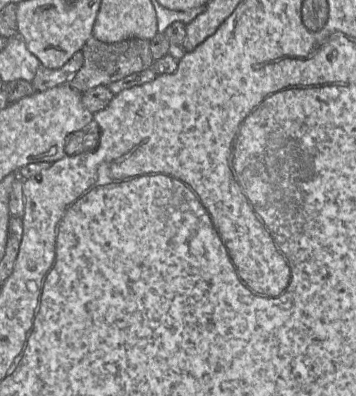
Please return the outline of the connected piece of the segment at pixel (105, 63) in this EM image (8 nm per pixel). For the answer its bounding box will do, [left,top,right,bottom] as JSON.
[68,36,154,93]

